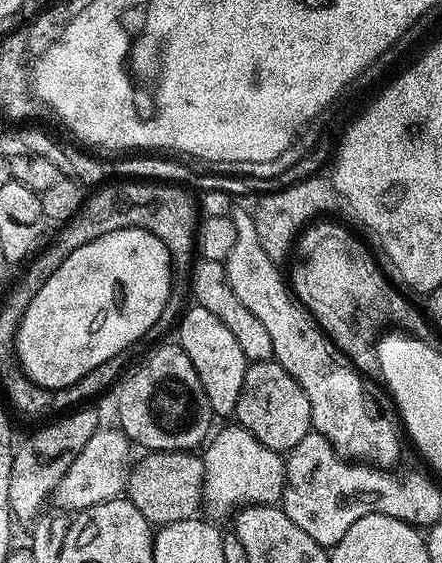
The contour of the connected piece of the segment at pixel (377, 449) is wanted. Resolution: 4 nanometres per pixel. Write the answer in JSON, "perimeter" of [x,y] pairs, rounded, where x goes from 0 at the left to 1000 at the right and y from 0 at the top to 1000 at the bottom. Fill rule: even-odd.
{"perimeter":[[[532,366],[525,387],[534,428],[525,428],[525,449],[516,449],[507,464],[516,506],[525,506],[525,520],[543,528],[543,542],[554,542],[597,575],[597,584],[606,584],[606,600],[615,604],[620,622],[618,643],[631,645],[670,675],[679,691],[688,691],[701,721],[704,760],[733,774],[776,815],[826,822],[830,829],[898,831],[900,813],[910,808],[910,787],[900,778],[912,778],[914,766],[905,757],[905,739],[891,710],[844,671],[821,666],[794,645],[792,636],[738,597],[699,552],[665,529],[649,490],[629,483],[636,481],[631,469],[620,467],[615,456],[597,449],[597,442],[588,442],[588,421],[579,421],[572,380],[559,369],[554,375],[552,369]]]}

